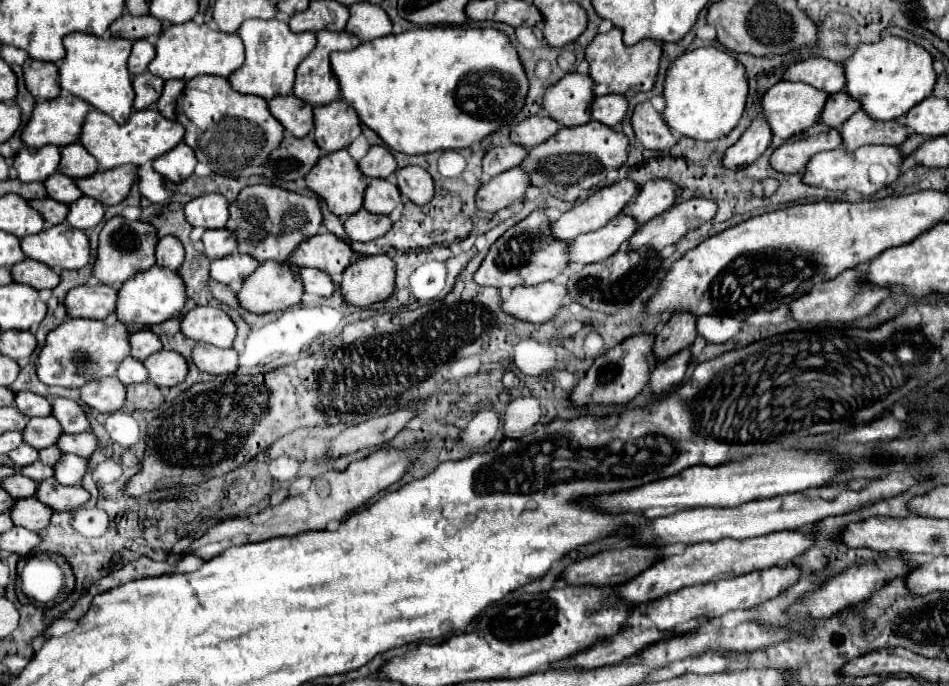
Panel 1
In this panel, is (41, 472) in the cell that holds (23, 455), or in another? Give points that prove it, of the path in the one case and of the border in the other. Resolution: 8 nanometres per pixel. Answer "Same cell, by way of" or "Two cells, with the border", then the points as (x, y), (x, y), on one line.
Two cells, with the border (18, 470), (22, 469), (24, 466), (29, 466), (30, 464), (34, 464), (34, 462), (38, 461)

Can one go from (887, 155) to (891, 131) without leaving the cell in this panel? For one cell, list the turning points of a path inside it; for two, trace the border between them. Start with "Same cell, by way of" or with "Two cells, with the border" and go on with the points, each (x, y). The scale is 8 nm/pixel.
Two cells, with the border (840, 148), (843, 149), (845, 153), (852, 153), (854, 152), (854, 150), (860, 149), (862, 146), (867, 145), (888, 145), (898, 147)

